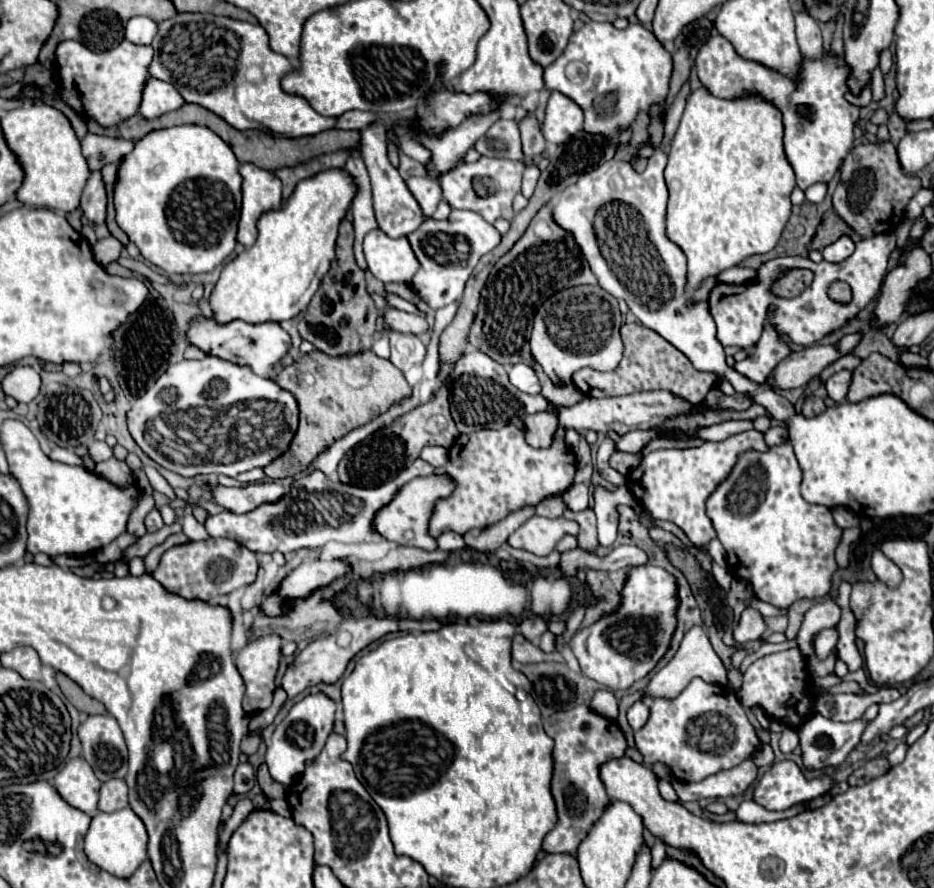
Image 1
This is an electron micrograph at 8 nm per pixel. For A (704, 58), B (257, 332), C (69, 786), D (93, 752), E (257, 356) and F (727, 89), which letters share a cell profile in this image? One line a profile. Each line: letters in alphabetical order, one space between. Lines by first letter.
A F
B E
C
D

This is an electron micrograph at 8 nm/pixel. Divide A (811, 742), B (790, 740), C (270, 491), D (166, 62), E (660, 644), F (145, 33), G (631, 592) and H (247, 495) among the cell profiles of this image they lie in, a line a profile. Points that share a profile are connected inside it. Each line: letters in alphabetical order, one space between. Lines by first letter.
A
B
C H
D
E G
F

